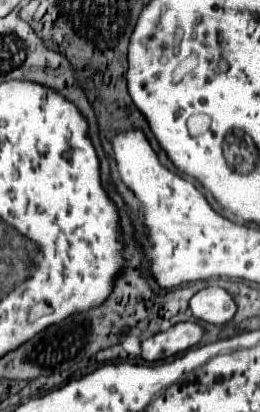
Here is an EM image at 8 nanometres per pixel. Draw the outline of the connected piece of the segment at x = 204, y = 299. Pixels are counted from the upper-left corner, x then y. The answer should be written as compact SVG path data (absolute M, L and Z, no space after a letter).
M208 286L196 292L190 300L194 318L210 324L226 324L236 314L236 302L220 286Z

